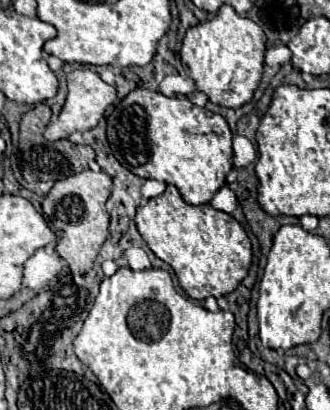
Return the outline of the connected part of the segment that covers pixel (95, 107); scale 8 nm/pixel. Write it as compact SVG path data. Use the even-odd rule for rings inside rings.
M76 69L68 75L68 97L66 97L66 103L60 111L60 117L58 117L58 123L50 123L44 131L44 137L48 141L58 141L58 139L64 139L68 135L72 135L74 131L88 131L92 127L98 125L100 117L104 115L104 111L116 101L116 89L108 83L104 83L100 79L98 73L90 71L90 69Z

